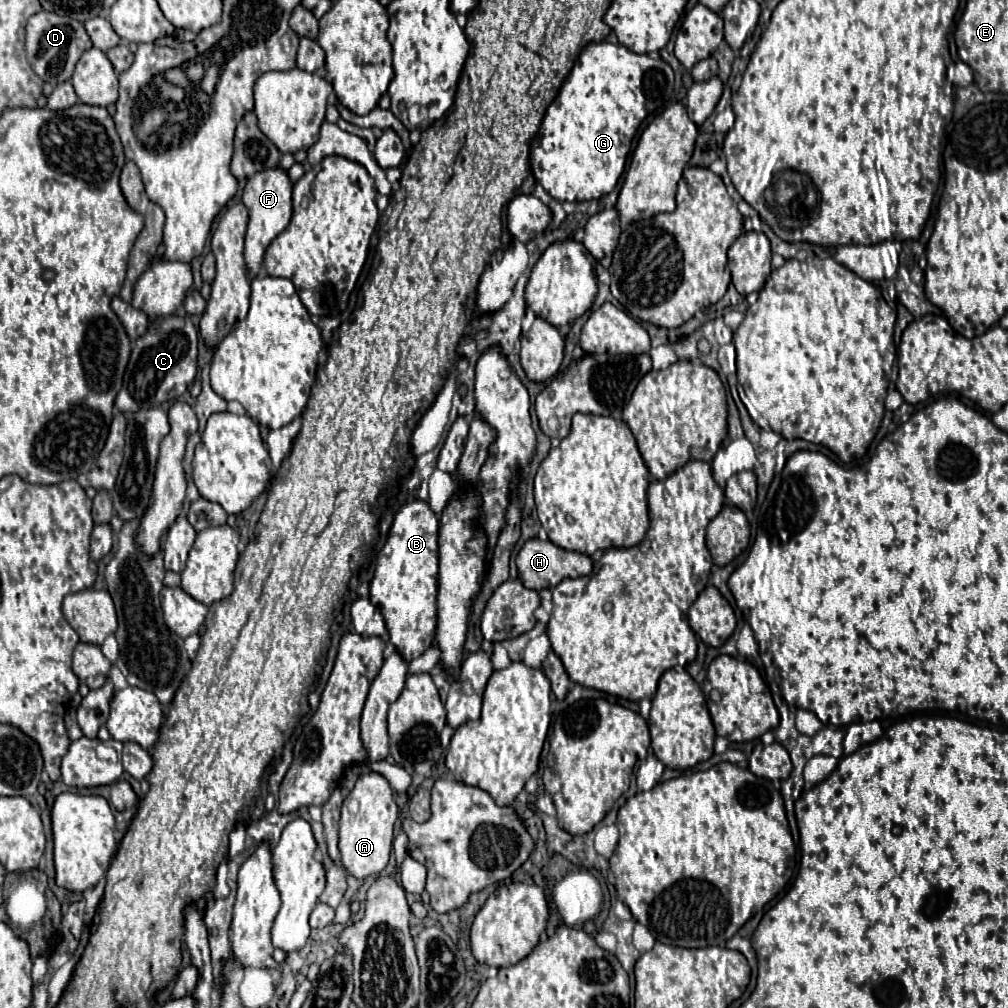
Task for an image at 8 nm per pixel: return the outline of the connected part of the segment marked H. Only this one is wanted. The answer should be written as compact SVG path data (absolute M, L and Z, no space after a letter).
M531 538L525 542L525 546L517 554L517 568L523 584L531 590L543 590L543 588L555 588L563 578L579 578L585 574L591 574L593 570L593 560L585 554L579 552L569 552L563 550L549 540L539 540Z

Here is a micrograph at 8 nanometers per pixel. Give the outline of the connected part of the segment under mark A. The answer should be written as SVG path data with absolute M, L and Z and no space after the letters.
M363 774L355 782L355 788L343 800L341 820L339 820L339 852L341 866L347 874L363 880L377 876L389 862L389 852L393 846L393 826L399 818L399 808L393 800L393 790L389 782L377 774Z

